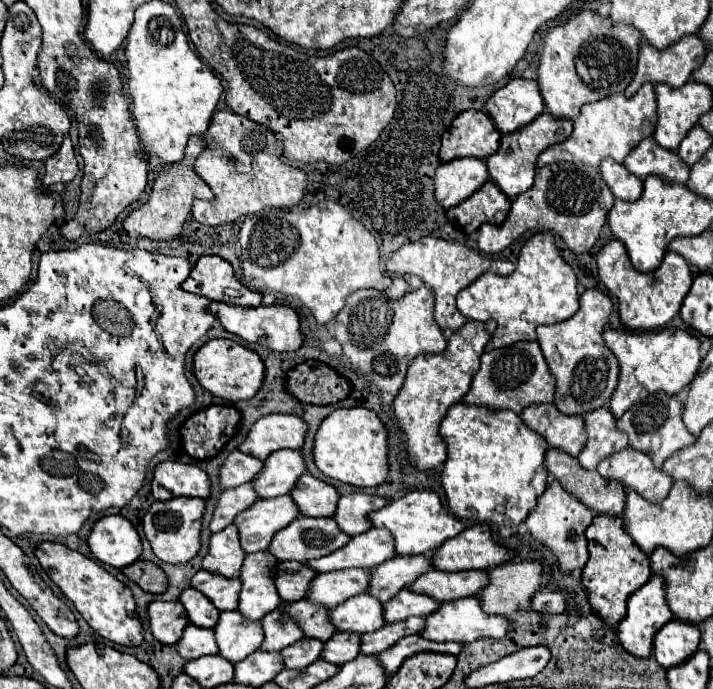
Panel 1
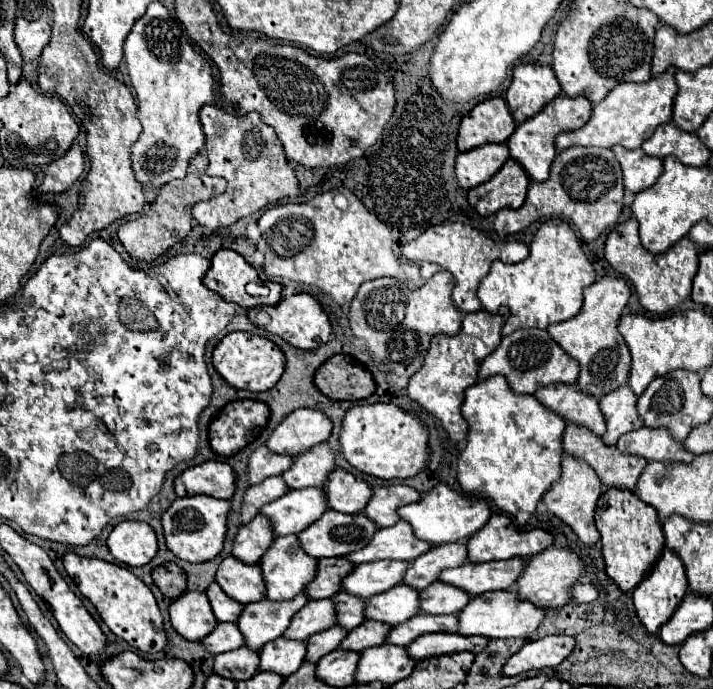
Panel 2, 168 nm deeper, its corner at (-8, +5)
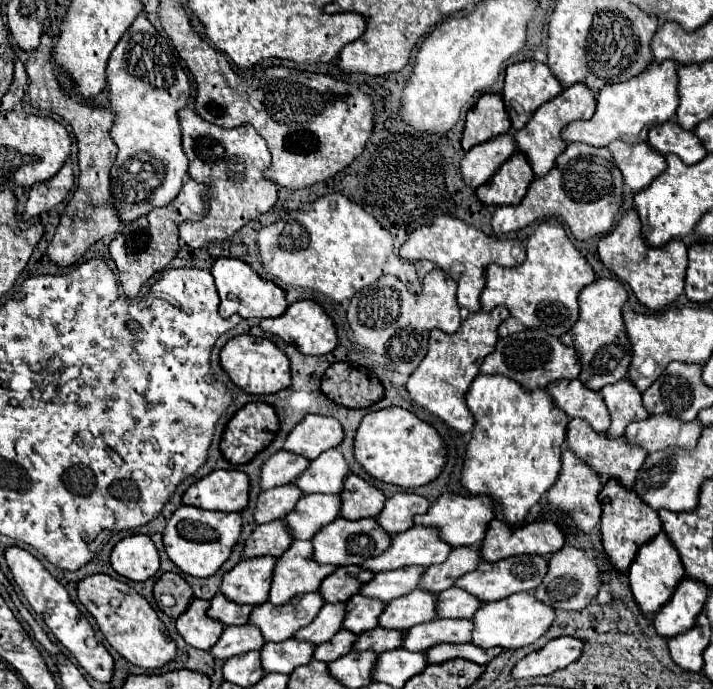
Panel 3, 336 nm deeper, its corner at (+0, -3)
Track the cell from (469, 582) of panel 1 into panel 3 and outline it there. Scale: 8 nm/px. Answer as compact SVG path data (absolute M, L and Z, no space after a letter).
M539 555L507 557L507 559L497 561L497 563L479 561L479 565L477 565L475 571L465 573L463 577L459 577L459 581L455 581L455 587L465 589L467 593L475 595L483 603L489 603L489 601L497 601L497 599L509 597L511 593L533 591L543 581L545 573L547 573L547 559L545 557L539 557Z

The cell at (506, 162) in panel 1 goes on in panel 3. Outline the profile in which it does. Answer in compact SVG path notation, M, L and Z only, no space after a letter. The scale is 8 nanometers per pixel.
M577 83L573 87L563 89L555 99L547 101L537 113L533 113L531 121L521 131L515 131L513 133L515 145L517 145L517 149L521 153L527 155L535 177L547 175L551 171L555 159L565 151L565 143L559 137L561 135L561 129L567 127L571 121L591 119L593 111L595 111L595 95L591 95L591 91L587 91L587 87L583 87L583 85Z

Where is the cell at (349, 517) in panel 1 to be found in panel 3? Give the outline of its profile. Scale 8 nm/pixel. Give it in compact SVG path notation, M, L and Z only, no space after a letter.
M395 493L385 501L383 511L375 517L379 527L383 527L387 533L399 533L407 531L411 527L411 517L417 513L425 513L429 507L429 501L415 493Z

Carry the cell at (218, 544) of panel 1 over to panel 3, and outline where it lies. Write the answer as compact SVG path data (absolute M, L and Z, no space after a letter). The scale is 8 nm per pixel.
M269 521L263 525L257 525L253 529L253 533L249 535L249 539L245 541L243 559L251 559L251 557L263 557L263 555L271 555L271 557L279 557L279 553L283 553L283 549L287 549L287 545L291 543L291 535L287 533L283 521Z

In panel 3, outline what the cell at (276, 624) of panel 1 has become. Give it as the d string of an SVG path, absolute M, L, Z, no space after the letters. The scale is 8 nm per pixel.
M325 603L321 607L321 611L317 613L315 621L311 621L311 625L299 629L293 639L297 641L309 641L313 645L319 645L319 643L325 643L329 641L339 629L341 629L341 623L343 623L343 603Z

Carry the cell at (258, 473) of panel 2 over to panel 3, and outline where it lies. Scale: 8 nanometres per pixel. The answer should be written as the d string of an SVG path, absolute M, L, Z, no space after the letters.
M283 451L273 453L261 465L259 487L265 491L265 489L277 487L277 485L287 485L295 477L299 477L299 473L303 473L303 469L307 469L307 465L309 465L309 461L305 457L283 453Z

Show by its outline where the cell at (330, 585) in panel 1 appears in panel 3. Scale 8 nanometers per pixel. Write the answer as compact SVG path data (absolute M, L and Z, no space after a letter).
M403 567L403 569L395 569L395 571L375 573L371 581L361 585L359 595L375 597L383 603L389 603L391 599L417 589L421 573L423 573L423 567Z

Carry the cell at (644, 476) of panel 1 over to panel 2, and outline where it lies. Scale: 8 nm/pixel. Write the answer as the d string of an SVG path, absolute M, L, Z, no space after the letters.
M641 427L623 435L617 441L617 449L631 455L641 455L647 461L683 461L689 463L695 455L683 449L681 441L675 441L667 429Z

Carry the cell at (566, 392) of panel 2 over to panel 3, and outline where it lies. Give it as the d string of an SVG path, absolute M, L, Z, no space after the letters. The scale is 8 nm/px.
M553 381L545 389L553 399L555 407L563 409L571 419L579 417L591 425L597 433L605 433L609 429L609 413L599 393L591 393L591 389L583 387L581 381Z

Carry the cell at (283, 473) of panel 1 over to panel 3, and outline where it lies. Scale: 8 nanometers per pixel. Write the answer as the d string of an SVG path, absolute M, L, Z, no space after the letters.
M337 449L323 451L309 467L293 481L303 493L339 493L343 487L343 477L349 473L347 461Z

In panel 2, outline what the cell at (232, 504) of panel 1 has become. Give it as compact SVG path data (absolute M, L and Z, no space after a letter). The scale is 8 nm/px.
M279 475L277 477L269 477L269 479L265 479L259 485L251 485L245 491L241 521L249 523L261 511L263 505L267 505L267 503L283 497L285 493L289 493L289 489L287 489L287 483Z

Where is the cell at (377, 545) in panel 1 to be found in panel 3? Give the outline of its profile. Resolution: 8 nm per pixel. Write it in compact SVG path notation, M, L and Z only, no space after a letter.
M407 529L403 533L397 533L391 537L391 545L385 553L371 557L361 563L363 569L371 573L379 571L391 571L407 565L419 565L429 567L433 563L443 563L449 555L451 547L443 545L431 529Z

